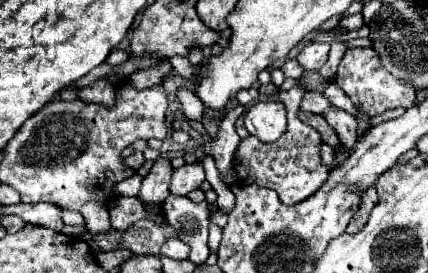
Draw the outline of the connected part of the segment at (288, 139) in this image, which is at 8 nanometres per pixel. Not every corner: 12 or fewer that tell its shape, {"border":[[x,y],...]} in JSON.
{"border":[[299,87],[279,93],[287,131],[279,141],[239,143],[239,185],[307,199],[329,177],[319,133],[297,119]]}

